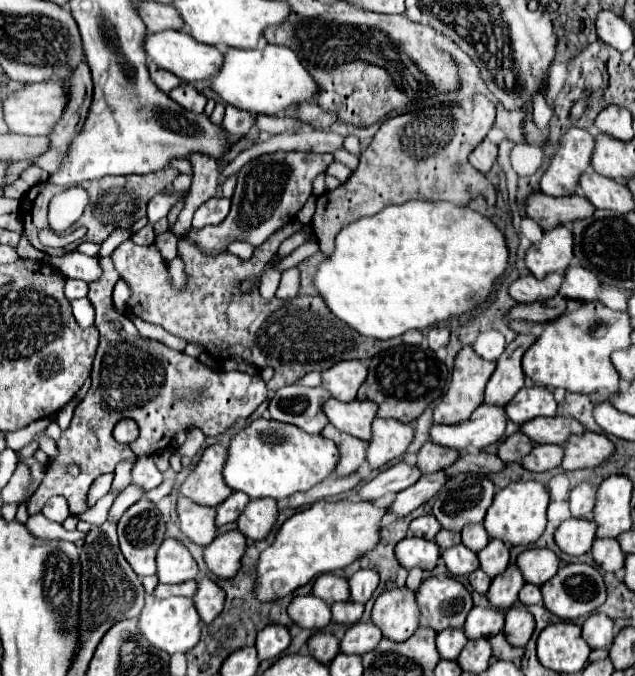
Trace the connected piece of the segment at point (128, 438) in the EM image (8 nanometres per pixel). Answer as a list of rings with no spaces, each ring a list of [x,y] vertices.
[[[121,419],[113,429],[113,437],[117,439],[117,443],[133,443],[139,437],[137,423],[133,419]]]

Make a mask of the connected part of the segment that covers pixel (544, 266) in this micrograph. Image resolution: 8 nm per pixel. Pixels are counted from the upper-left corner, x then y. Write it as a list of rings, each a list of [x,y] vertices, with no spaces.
[[[559,225],[543,233],[543,239],[533,243],[525,253],[525,265],[537,279],[551,271],[565,271],[573,259],[573,233]]]

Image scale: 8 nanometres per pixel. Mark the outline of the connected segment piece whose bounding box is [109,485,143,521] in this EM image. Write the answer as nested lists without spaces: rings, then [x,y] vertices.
[[[129,485],[117,499],[115,499],[115,503],[113,503],[113,507],[111,507],[111,511],[109,511],[109,517],[113,517],[115,521],[125,513],[125,509],[129,509],[133,503],[137,503],[139,499],[143,497],[143,491],[139,489],[139,487],[133,487],[133,485]]]

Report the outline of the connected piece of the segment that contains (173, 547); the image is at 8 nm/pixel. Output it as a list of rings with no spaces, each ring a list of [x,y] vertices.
[[[165,539],[157,551],[159,583],[185,583],[197,579],[197,563],[191,553],[175,539]]]

